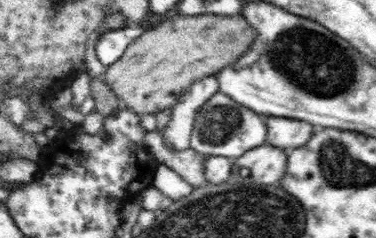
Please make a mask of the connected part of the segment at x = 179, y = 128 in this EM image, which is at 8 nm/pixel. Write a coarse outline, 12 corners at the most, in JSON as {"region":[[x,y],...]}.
{"region":[[216,74],[188,86],[162,131],[170,150],[191,148],[195,114],[219,91]]}

